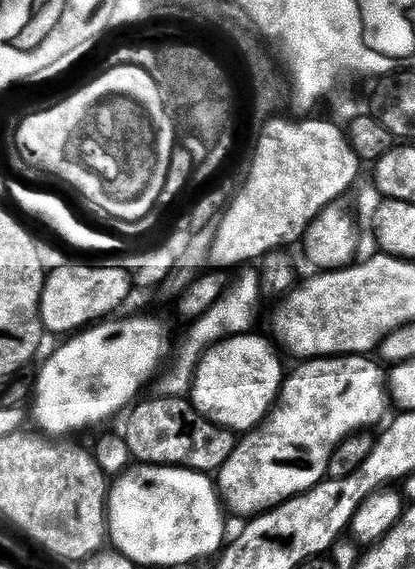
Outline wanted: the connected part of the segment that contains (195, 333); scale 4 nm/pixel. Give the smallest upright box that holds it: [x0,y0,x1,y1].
[154,267,261,398]

